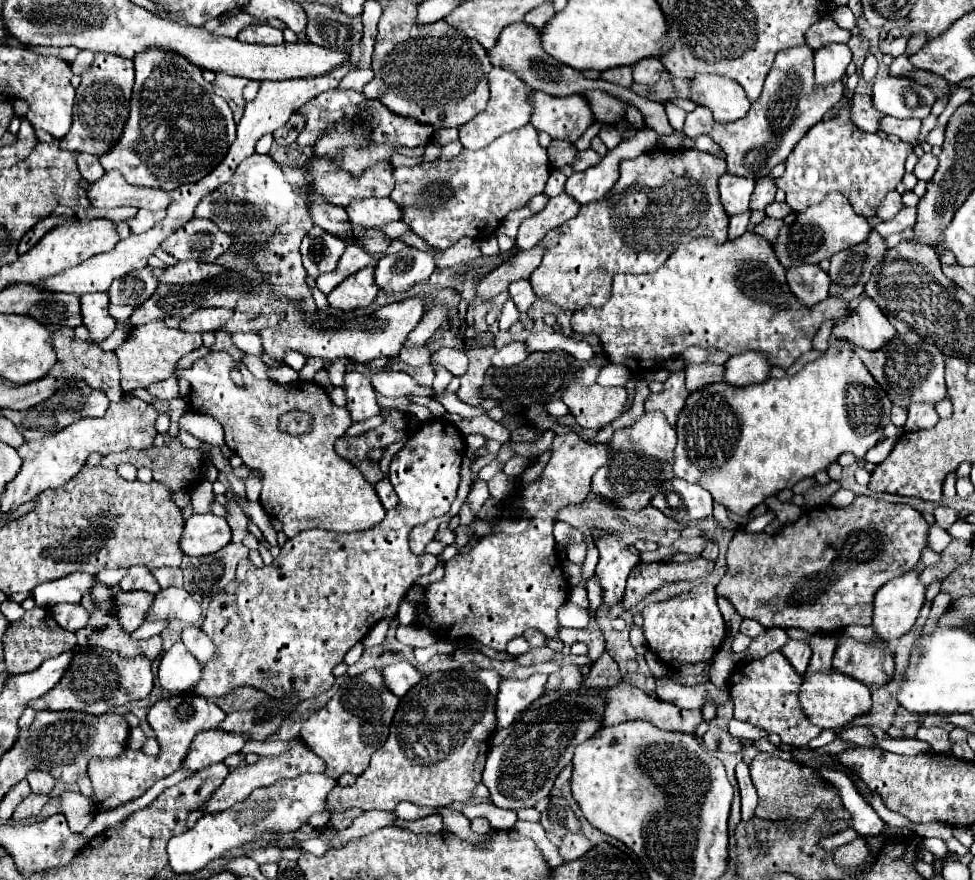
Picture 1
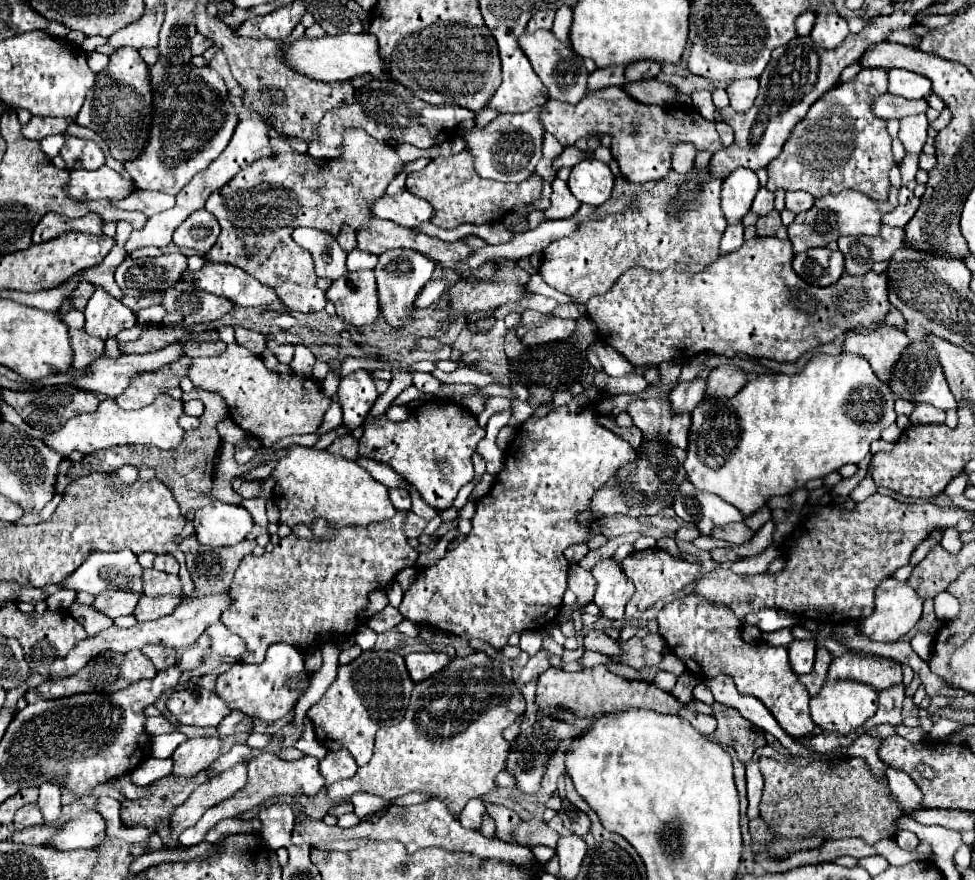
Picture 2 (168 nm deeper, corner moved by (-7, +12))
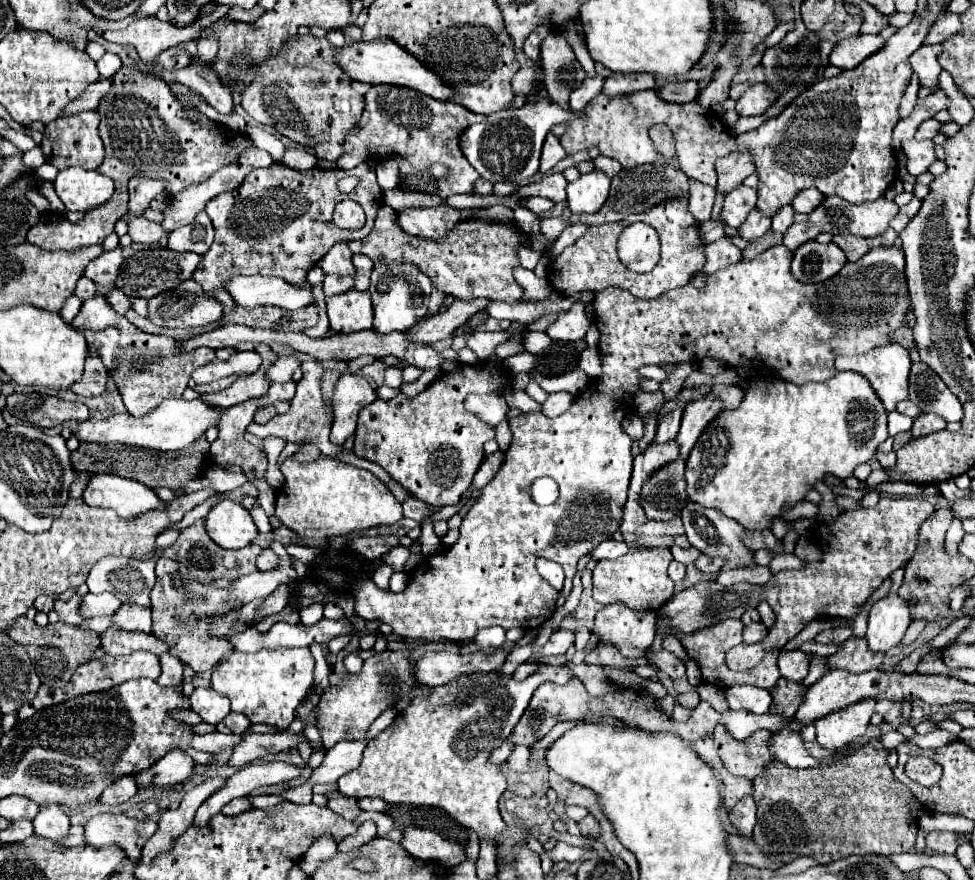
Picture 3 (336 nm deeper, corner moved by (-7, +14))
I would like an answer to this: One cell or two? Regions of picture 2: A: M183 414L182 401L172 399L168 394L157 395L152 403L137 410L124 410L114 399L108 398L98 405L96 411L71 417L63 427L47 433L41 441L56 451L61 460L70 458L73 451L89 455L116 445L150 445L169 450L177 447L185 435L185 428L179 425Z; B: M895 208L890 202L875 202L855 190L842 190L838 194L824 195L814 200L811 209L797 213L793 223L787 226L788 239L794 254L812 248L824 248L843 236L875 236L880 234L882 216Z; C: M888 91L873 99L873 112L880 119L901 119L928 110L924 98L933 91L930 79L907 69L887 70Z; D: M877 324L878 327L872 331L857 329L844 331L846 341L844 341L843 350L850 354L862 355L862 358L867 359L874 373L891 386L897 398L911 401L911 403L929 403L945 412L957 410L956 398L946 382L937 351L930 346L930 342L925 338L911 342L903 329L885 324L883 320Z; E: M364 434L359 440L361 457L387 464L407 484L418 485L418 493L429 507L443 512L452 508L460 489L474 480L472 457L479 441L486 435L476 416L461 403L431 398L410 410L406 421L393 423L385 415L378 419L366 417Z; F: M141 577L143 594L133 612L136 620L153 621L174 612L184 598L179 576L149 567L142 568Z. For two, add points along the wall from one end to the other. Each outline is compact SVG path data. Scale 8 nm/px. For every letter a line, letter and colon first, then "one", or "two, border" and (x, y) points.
A: one
B: one
C: two, border (886, 92), (909, 99), (923, 99)
D: two, border (911, 342), (901, 353), (892, 368), (889, 383)
E: one
F: two, border (142, 594), (156, 596), (164, 593), (173, 593), (182, 596)

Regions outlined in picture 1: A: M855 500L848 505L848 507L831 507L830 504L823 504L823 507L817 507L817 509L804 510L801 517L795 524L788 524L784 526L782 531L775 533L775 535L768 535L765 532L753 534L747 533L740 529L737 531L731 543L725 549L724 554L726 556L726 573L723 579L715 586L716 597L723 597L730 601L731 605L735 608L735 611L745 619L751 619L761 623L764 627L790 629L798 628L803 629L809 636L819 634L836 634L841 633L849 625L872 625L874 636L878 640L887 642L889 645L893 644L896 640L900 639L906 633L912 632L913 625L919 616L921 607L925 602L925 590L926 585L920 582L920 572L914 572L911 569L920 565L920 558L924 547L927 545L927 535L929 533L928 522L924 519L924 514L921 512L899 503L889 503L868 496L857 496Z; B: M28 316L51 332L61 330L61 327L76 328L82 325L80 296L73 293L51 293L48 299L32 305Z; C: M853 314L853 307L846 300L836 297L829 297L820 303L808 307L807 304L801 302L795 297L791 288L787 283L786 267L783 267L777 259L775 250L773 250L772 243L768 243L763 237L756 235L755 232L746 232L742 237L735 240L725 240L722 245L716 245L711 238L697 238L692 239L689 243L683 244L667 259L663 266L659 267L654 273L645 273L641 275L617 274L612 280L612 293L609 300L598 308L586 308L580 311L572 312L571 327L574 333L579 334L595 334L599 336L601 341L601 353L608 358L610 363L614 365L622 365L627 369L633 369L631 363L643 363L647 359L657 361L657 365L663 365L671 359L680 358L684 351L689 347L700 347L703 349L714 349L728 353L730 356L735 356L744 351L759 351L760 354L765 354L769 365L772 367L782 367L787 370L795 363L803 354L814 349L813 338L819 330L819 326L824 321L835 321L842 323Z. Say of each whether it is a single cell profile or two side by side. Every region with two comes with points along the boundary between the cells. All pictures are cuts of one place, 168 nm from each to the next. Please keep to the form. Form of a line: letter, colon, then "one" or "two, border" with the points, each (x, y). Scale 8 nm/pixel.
A: two, border (910, 570), (898, 577), (891, 578), (874, 593), (872, 599), (872, 624)
B: one
C: one

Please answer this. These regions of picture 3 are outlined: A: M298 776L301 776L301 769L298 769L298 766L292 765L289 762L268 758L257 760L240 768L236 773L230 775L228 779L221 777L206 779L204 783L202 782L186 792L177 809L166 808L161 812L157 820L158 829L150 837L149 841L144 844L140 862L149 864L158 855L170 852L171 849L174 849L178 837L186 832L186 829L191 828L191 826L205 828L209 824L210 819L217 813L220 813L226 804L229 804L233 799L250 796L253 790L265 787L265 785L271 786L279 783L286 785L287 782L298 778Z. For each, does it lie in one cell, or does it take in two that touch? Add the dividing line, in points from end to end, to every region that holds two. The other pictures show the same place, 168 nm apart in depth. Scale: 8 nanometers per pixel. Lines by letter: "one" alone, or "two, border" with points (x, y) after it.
A: two, border (227, 779), (196, 810), (193, 825)

